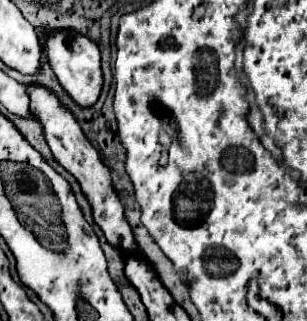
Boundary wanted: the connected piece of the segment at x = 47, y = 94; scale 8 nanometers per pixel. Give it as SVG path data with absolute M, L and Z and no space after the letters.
M29 83L25 87L25 93L29 95L29 111L41 123L47 145L53 151L53 157L57 159L59 165L63 165L79 181L83 193L87 195L87 199L93 207L93 219L103 229L107 241L117 249L139 253L139 247L133 241L133 233L131 233L129 225L125 225L125 215L123 215L123 209L121 209L121 201L117 201L117 193L113 193L109 169L101 163L101 157L99 157L97 149L89 143L89 139L81 131L77 119L69 111L69 107L63 105L61 99L45 85Z

